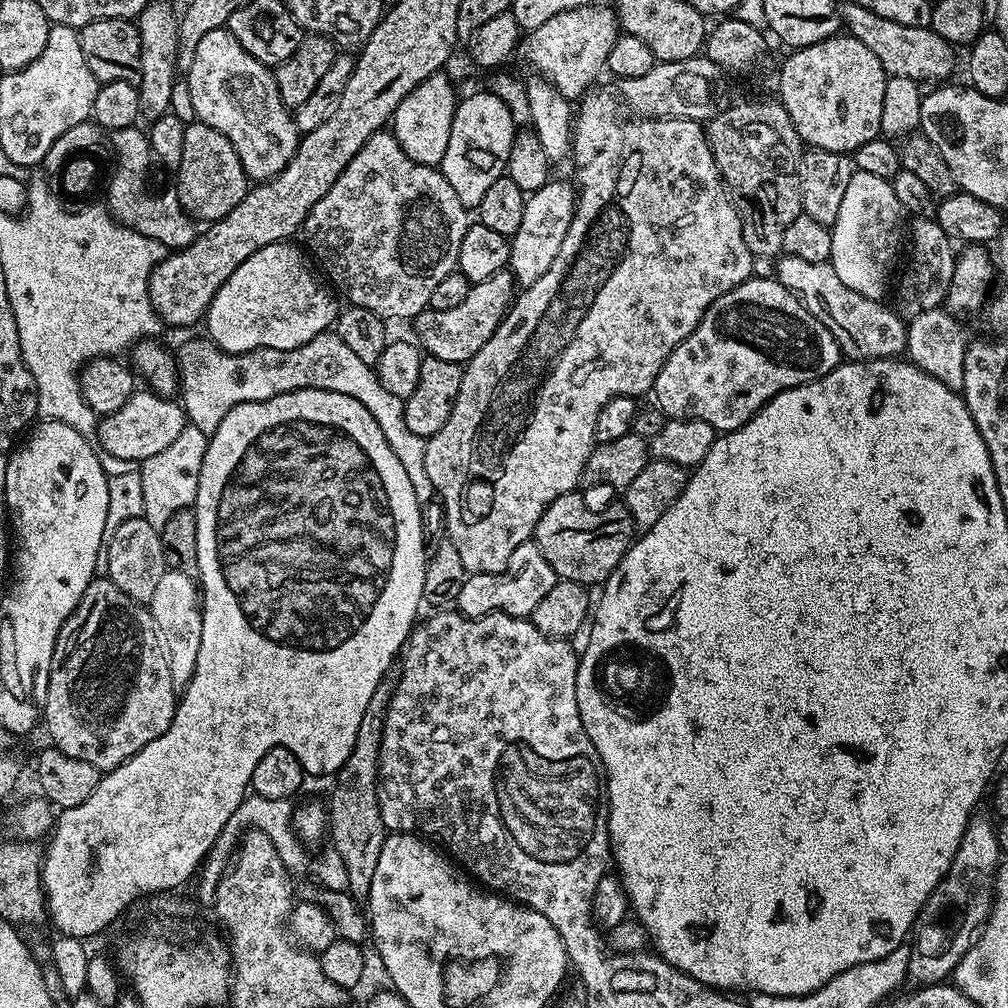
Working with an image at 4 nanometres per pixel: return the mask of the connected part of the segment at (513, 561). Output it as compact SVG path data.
M535 539L522 542L514 554L510 554L510 562L501 572L473 572L465 580L462 590L458 590L455 607L464 616L485 616L491 612L501 612L507 616L531 617L534 606L546 598L546 593L556 585L556 571L542 558L542 550L538 550Z

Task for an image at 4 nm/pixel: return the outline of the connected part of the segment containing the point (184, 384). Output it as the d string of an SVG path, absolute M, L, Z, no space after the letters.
M335 330L318 334L294 350L255 348L249 352L224 352L207 338L188 340L181 346L180 352L175 353L175 360L179 368L178 400L187 423L207 436L212 436L214 430L218 430L222 418L226 418L234 406L246 402L262 402L266 398L303 388L334 390L338 394L350 394L350 398L358 398L358 402L362 402L362 406L374 414L374 422L378 422L382 428L390 450L398 454L398 462L406 466L410 486L414 486L414 498L418 498L422 506L434 499L432 483L424 465L426 440L406 426L404 401L382 386L375 367L362 362Z

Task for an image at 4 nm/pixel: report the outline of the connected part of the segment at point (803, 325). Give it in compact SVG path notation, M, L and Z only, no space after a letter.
M750 278L734 286L734 290L715 300L697 328L676 346L662 370L658 370L654 400L665 417L673 420L698 418L710 422L717 433L733 432L782 390L814 382L841 364L842 353L834 334L806 310L804 303L777 279L756 279Z

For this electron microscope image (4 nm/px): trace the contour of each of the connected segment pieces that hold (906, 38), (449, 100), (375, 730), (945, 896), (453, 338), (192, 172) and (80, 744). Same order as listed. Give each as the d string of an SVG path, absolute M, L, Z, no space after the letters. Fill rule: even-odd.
M850 2L843 5L842 24L851 36L858 38L862 46L867 46L877 56L889 76L906 77L917 82L944 82L956 68L957 49L931 28L902 26L902 22L890 22L890 18L881 18L874 14L874 10Z
M443 71L435 72L414 86L414 90L410 90L410 94L398 102L396 113L390 121L390 131L398 146L402 146L402 150L414 162L431 168L439 166L446 154L446 145L450 142L450 126L454 122L458 103L456 88L444 75Z
M386 678L378 686L378 690L374 690L374 698L370 698L370 706L366 706L366 714L362 714L362 726L358 726L354 750L350 750L350 758L346 758L344 765L336 771L332 797L326 800L326 832L330 837L330 848L346 865L348 892L357 902L368 899L370 882L374 882L374 869L378 866L378 854L382 854L386 835L378 806L376 779L380 769L384 719L388 713L393 687L393 681Z
M973 815L968 821L950 870L934 894L930 894L915 922L910 936L907 975L909 981L913 980L913 985L927 986L947 981L961 967L978 933L991 917L992 901L996 895L996 872L1000 869L1002 853L996 837L997 825L980 815Z
M511 271L495 272L490 274L490 278L473 284L465 300L458 306L453 306L451 310L419 312L414 318L417 336L415 339L419 347L429 356L446 358L446 362L463 365L471 360L474 354L478 354L478 350L482 350L482 346L486 346L486 342L490 342L490 338L503 322L505 314L512 307L512 288L514 289L514 281Z
M193 122L186 127L186 138L182 142L182 162L174 169L176 185L174 191L180 205L197 222L221 220L247 194L250 181L244 173L242 162L230 146L230 138L214 126Z
M107 578L92 579L86 586L86 594L82 594L82 598L70 614L70 618L66 618L54 646L54 658L50 662L48 689L46 690L46 702L42 717L43 727L48 727L48 736L52 739L49 741L58 750L62 750L62 754L70 754L70 758L82 758L82 762L90 762L90 766L101 770L116 768L134 754L138 754L138 750L142 750L142 746L146 746L150 742L154 742L154 738L166 734L166 730L176 713L177 703L178 690L170 682L170 666L166 662L164 647L160 645L151 611L145 605L138 604L126 594L122 594L122 590L118 590L118 586L114 586L112 580Z

